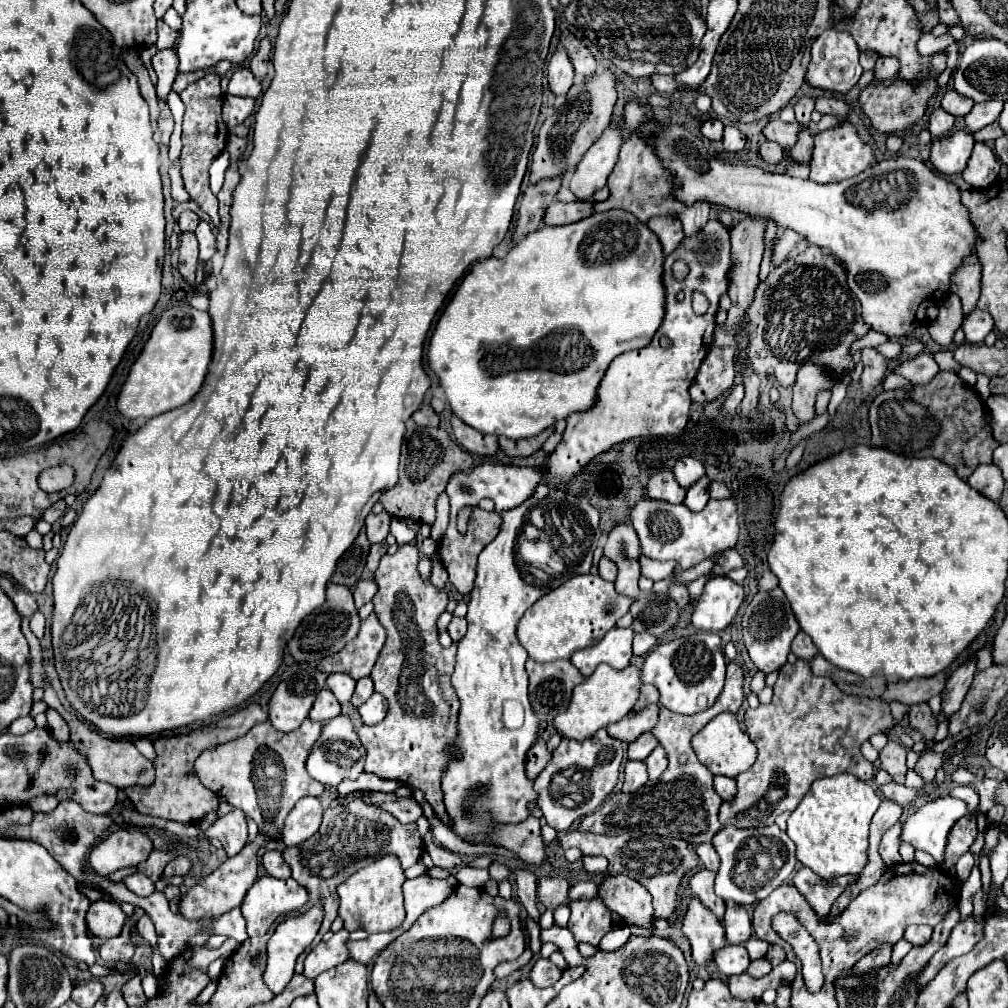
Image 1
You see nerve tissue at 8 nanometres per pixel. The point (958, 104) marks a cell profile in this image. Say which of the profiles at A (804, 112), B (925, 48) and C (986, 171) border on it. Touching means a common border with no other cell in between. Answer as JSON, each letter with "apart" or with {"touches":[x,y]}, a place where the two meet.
{"A":"apart","B":"apart","C":"apart"}

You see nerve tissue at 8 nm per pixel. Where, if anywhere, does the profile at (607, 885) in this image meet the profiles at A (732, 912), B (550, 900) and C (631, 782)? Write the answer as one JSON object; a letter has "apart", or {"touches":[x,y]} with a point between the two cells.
{"A":"apart","B":"apart","C":"apart"}

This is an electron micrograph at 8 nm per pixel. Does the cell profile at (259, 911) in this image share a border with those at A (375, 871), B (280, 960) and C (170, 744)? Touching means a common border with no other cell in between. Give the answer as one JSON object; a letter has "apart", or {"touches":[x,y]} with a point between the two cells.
{"A":"apart","B":{"touches":[297,911]},"C":"apart"}

